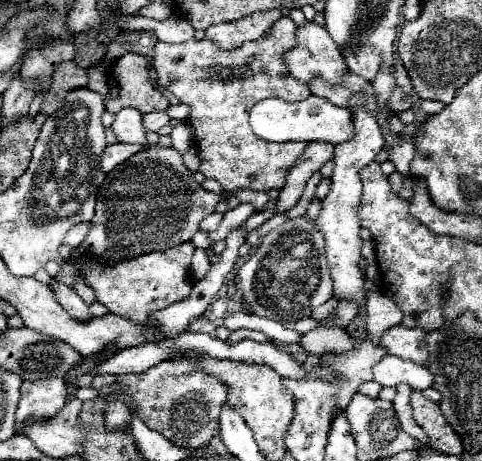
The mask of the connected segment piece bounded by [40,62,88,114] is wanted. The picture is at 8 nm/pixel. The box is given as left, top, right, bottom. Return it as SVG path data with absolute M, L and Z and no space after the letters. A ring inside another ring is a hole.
M62 62L56 72L52 74L52 88L44 98L42 104L42 112L52 114L54 110L58 110L58 106L62 104L62 100L66 98L66 94L78 86L88 86L88 74L84 68L76 66L74 62Z

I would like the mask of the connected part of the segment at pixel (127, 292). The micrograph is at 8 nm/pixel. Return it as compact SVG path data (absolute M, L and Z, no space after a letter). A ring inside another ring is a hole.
M184 242L174 248L142 254L116 264L104 264L96 258L88 258L88 254L80 248L74 248L70 250L70 256L66 260L74 262L82 270L84 282L94 290L96 300L104 304L110 312L126 316L134 322L150 324L154 312L188 298L188 266L194 250L196 246L192 242Z

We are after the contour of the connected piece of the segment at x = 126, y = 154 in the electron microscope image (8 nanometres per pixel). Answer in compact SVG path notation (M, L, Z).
M112 144L112 146L106 146L106 150L100 156L100 166L102 166L104 172L110 172L114 166L118 166L120 162L128 160L132 154L136 154L144 148L146 146L140 146L140 144Z

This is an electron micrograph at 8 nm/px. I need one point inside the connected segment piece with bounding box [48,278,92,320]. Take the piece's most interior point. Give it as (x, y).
(69, 300)

